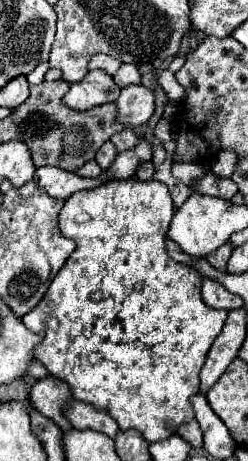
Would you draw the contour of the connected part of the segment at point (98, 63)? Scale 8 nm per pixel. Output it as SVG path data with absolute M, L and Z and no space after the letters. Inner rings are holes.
M97 54L93 60L89 60L89 68L91 68L91 70L101 68L101 70L105 70L105 72L111 74L111 76L117 72L119 66L121 66L121 62L115 60L115 58L111 58L111 56L107 56L107 54Z

